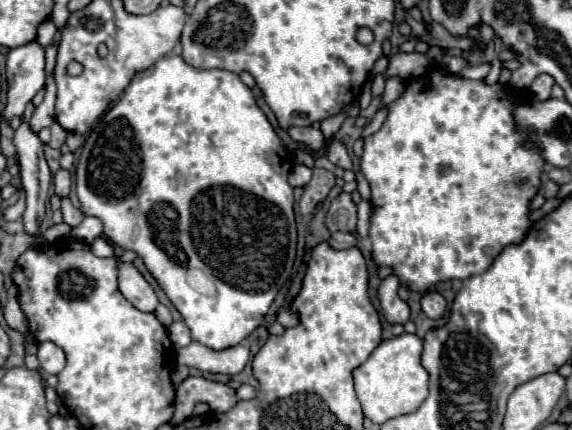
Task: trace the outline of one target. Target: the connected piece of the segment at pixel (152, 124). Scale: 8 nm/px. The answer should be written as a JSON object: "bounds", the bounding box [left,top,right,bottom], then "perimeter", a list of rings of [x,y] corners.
{"bounds":[75,55,297,351],"perimeter":[[[167,55],[159,59],[149,69],[143,69],[133,75],[131,83],[123,91],[123,97],[97,121],[95,129],[89,133],[83,153],[77,161],[75,177],[77,177],[77,197],[81,203],[83,215],[91,215],[101,219],[105,237],[121,247],[135,251],[149,273],[155,277],[159,287],[165,291],[169,301],[175,305],[175,309],[181,313],[185,325],[191,331],[191,339],[221,351],[227,347],[239,345],[243,339],[247,339],[257,327],[265,323],[265,313],[269,311],[275,295],[285,285],[285,281],[291,275],[295,253],[297,253],[297,229],[295,229],[295,213],[293,213],[293,187],[287,183],[287,175],[291,171],[293,163],[289,165],[289,155],[267,121],[265,113],[255,103],[255,97],[251,89],[239,79],[237,73],[225,71],[225,69],[195,69],[183,61],[179,55]]]}

